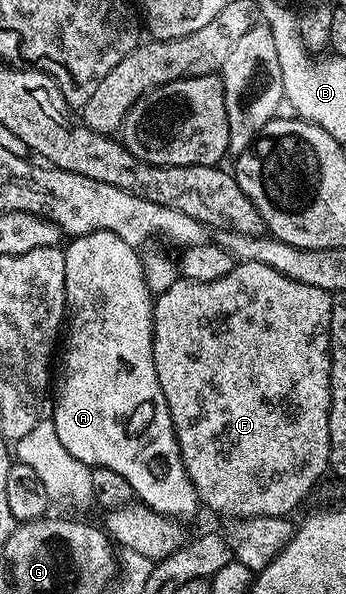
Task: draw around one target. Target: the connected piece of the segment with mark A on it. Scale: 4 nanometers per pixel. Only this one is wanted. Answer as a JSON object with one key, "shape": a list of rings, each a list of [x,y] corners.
{"shape":[[[98,231],[90,232],[87,235],[80,235],[73,237],[69,240],[70,244],[65,244],[64,250],[66,253],[66,260],[64,261],[64,285],[66,286],[66,318],[64,320],[64,342],[60,347],[60,359],[62,355],[62,364],[57,364],[56,367],[56,386],[52,391],[52,399],[54,395],[54,427],[52,423],[52,435],[55,440],[58,441],[59,445],[63,447],[64,451],[67,451],[76,459],[76,461],[84,462],[91,469],[95,467],[103,467],[104,469],[112,469],[115,473],[120,473],[120,476],[124,477],[126,481],[131,485],[133,494],[137,496],[141,502],[145,503],[147,507],[151,507],[156,513],[161,515],[169,515],[172,519],[179,521],[185,520],[184,517],[190,513],[190,503],[197,504],[199,502],[198,494],[196,489],[192,485],[192,481],[188,477],[188,473],[184,469],[184,461],[182,460],[182,454],[178,448],[178,438],[174,432],[174,426],[172,425],[172,417],[170,416],[170,410],[168,409],[168,401],[164,401],[164,393],[160,389],[160,381],[156,377],[156,365],[154,364],[154,354],[152,353],[152,341],[154,340],[154,309],[152,306],[152,293],[147,290],[146,282],[144,281],[144,275],[142,273],[142,263],[140,260],[139,252],[128,245],[127,242],[122,241],[120,237],[114,232]]]}

